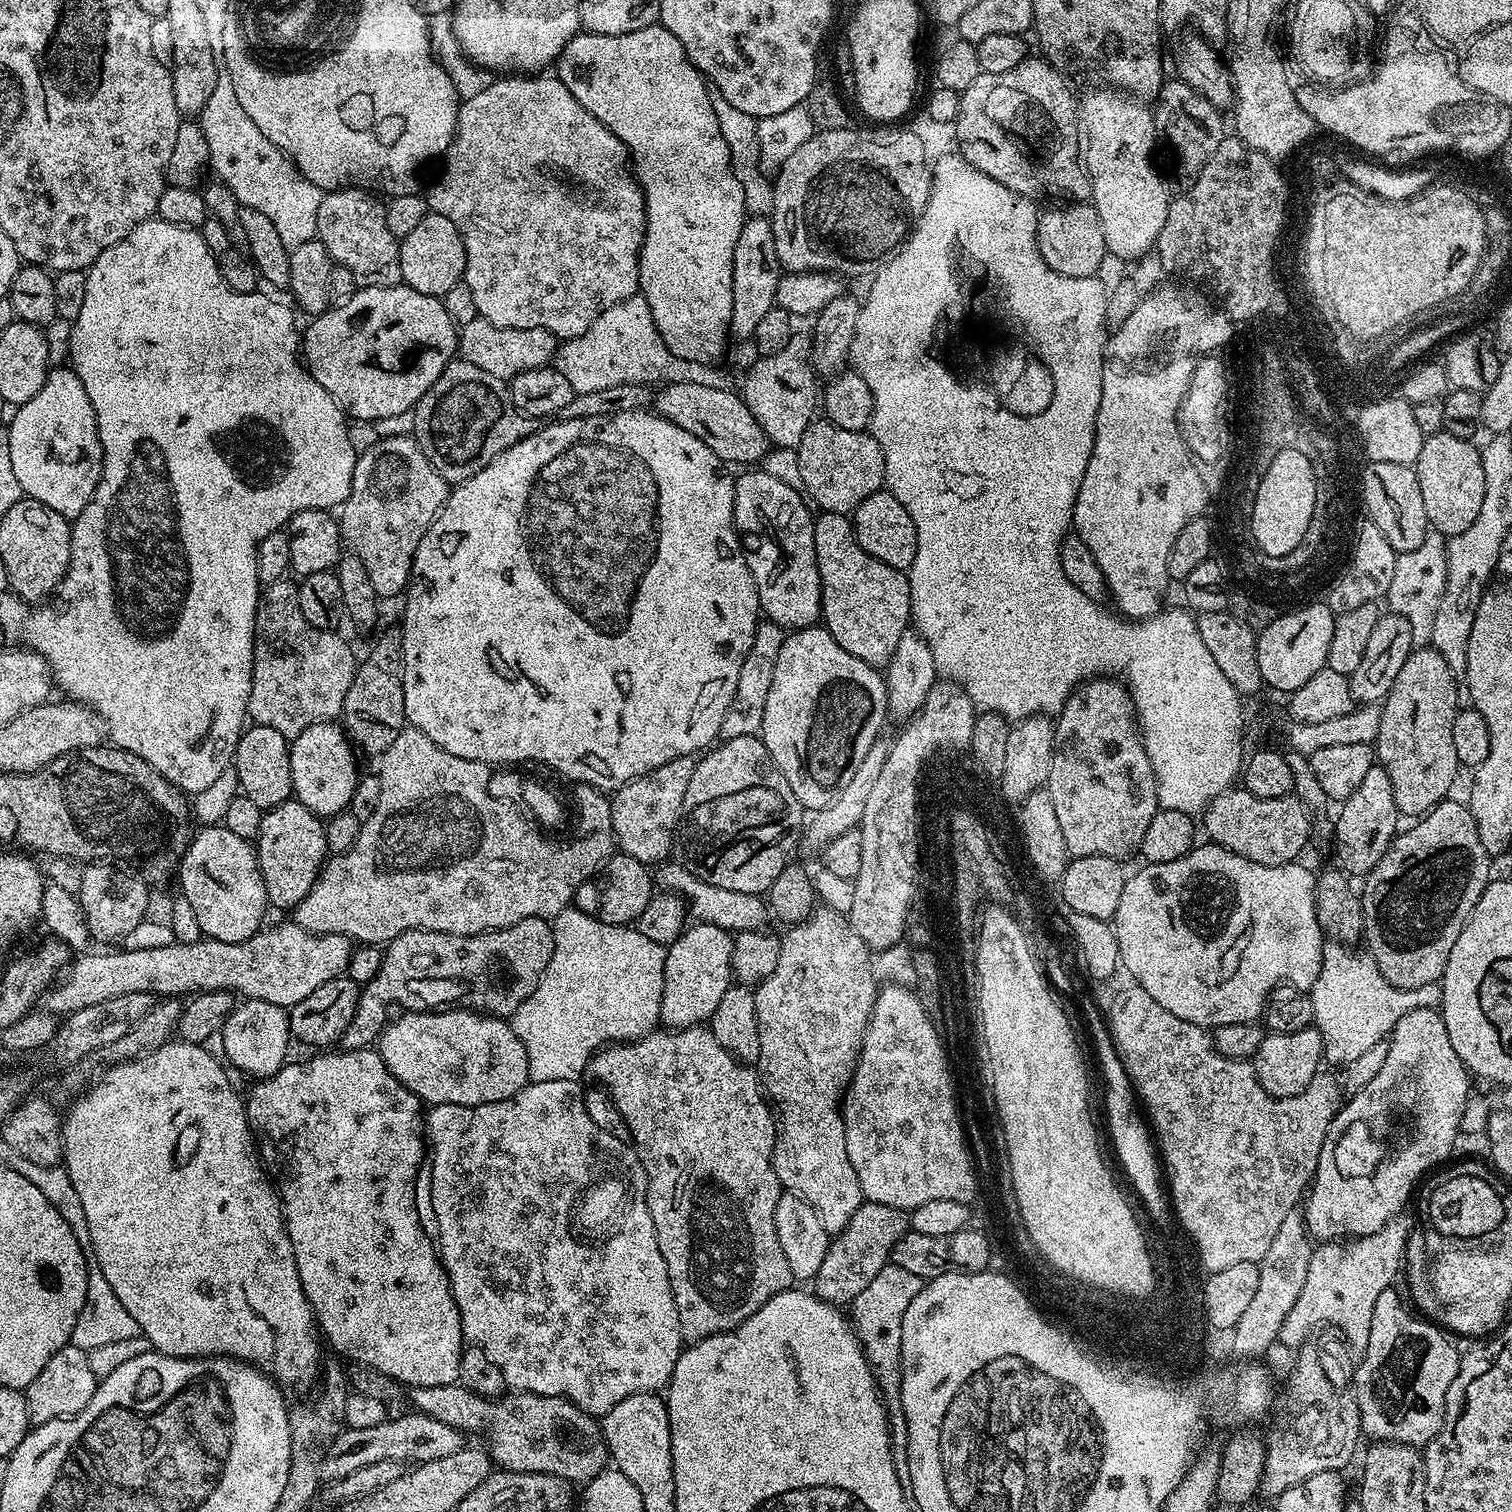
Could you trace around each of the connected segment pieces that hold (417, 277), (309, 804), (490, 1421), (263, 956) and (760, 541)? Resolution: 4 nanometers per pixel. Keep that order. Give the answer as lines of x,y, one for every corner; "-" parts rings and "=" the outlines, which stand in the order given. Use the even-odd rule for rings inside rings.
429,211
422,222
410,234
400,240
400,265
403,283
410,285
418,294
430,294
443,297
446,290
458,286
464,279
466,270
466,246
462,234
458,234
458,226
450,222
450,218
442,218
442,214
=
336,722
311,724
302,730
302,734
291,737
290,774
294,799
321,818
337,816
345,811
352,803
358,779
355,755
348,733
=
457,1382
446,1386
418,1386
408,1388
406,1400
417,1412
425,1412
430,1418
438,1418
438,1422
446,1422
465,1434
481,1432
488,1439
486,1451
493,1463
505,1472
537,1472
550,1474
569,1482
587,1482
593,1480
599,1472
609,1467
610,1457
604,1441
604,1431
600,1428
600,1420
583,1412
577,1404
571,1404
562,1396
539,1396
533,1392
513,1391
495,1398
479,1396
469,1388
=
295,922
280,924
277,928
267,928
257,932
246,942
233,944
201,938
192,944
171,942
172,944
156,944
153,948
128,948
125,952
100,950
104,952
92,952
89,956
77,955
80,957
77,960
75,957
63,969
59,979
44,993
43,1011
63,1018
70,1012
82,1010
85,1006
94,1006
94,1002
118,998
121,994
151,992
157,998
184,998
195,992
214,990
228,990
240,998
274,1002
274,1006
291,1010
298,1002
302,1002
302,998
314,994
314,990
318,990
322,982
330,982
348,967
348,959
354,947
349,937
338,934
319,936
317,932
307,932
304,928
299,928
=
744,470
740,477
735,477
734,518
736,531
740,533
740,547
744,550
750,574
754,578
754,586
758,590
760,611
782,629
811,628
821,619
822,606
822,582
814,550
813,513
808,513
809,505
805,497
799,491
796,493
786,481
779,480
768,472
756,471
760,470

